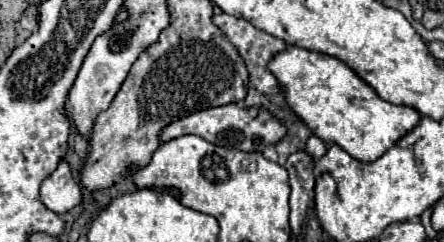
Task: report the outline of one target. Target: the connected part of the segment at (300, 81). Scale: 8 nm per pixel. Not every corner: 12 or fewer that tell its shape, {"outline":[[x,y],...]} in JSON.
{"outline":[[286,46],[268,62],[324,142],[372,162],[420,114],[344,62]]}

